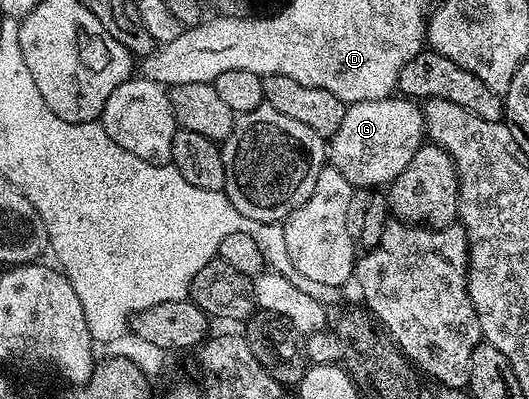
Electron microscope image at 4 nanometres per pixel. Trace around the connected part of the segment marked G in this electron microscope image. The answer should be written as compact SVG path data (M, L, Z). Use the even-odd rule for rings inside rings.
M403 96L369 99L347 105L340 129L329 139L328 158L355 188L382 188L403 172L425 140L422 108L415 101Z

